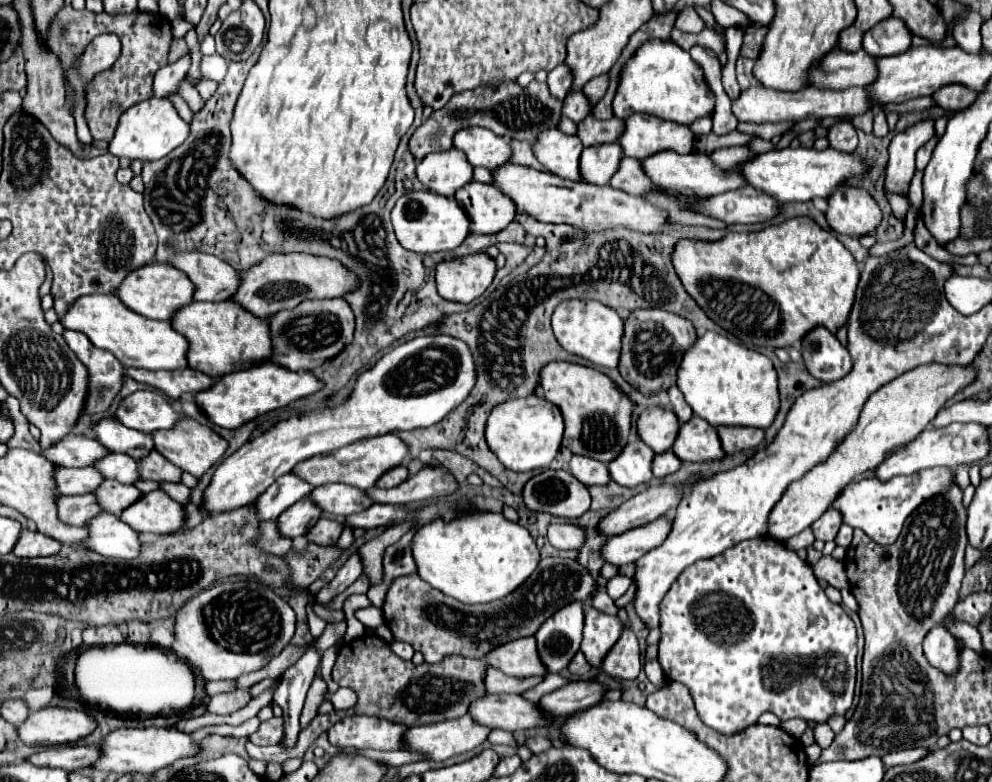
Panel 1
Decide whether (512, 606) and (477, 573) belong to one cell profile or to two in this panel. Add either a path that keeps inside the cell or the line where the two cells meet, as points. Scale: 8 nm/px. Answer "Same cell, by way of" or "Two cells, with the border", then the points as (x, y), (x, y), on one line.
Two cells, with the border (444, 594), (450, 598), (455, 598), (458, 602), (465, 605), (480, 605), (493, 602), (508, 597), (508, 594), (516, 590), (534, 572)

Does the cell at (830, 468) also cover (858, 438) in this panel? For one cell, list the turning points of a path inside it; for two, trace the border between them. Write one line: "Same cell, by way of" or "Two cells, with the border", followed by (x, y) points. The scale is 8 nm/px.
Same cell, by way of (852, 449)

